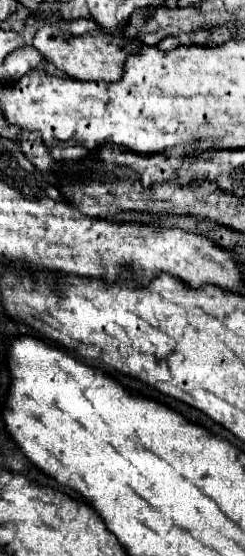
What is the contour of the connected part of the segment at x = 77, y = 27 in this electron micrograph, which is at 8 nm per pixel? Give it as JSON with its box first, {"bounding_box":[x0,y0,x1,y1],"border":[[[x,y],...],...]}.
{"bounding_box":[60,19,98,35],"border":[[[78,19],[78,21],[70,21],[70,23],[60,21],[60,27],[72,35],[82,35],[82,33],[92,31],[92,29],[98,29],[98,25],[92,19]]]}

